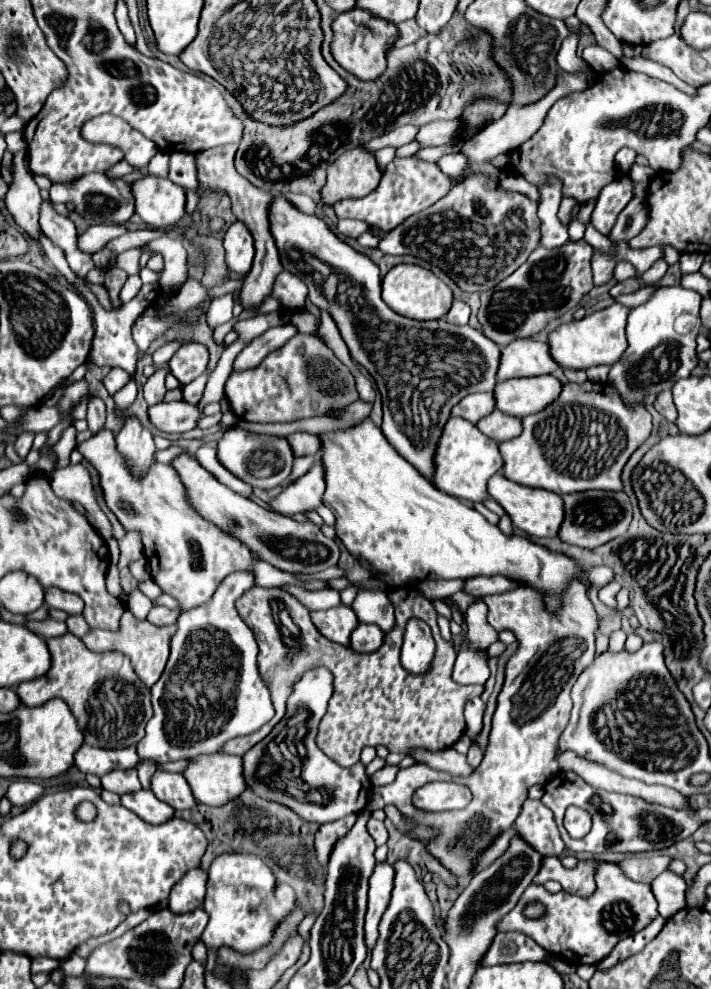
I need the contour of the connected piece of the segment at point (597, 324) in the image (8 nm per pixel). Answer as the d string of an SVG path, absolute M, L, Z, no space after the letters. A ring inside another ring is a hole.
M614 303L602 311L594 311L580 321L570 321L556 327L548 335L550 357L562 369L588 369L594 365L614 365L626 349L626 319L630 309L626 305Z

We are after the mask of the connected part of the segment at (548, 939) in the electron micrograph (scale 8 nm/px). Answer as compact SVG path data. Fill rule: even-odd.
M602 863L596 871L596 891L590 897L574 897L570 893L548 893L542 885L530 885L516 907L504 915L496 931L520 931L532 937L542 949L564 957L574 965L596 965L600 963L618 941L626 935L634 935L642 931L654 917L658 917L658 901L650 891L650 885L636 883L624 875L618 865ZM528 901L542 901L548 911L542 919L526 919L522 909Z

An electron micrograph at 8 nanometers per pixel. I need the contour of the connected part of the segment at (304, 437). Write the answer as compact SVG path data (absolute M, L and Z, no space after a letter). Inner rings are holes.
M292 433L286 437L286 441L292 445L292 451L296 453L296 457L302 455L318 455L320 451L320 437L312 435L312 433Z

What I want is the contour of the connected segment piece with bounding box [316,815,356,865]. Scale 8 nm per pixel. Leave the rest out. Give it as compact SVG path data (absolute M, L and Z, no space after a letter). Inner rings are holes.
M350 815L350 817L344 817L340 821L324 823L318 829L318 833L316 833L316 857L322 865L328 863L328 853L332 851L332 845L336 843L336 839L346 835L354 823L356 823L356 815Z

